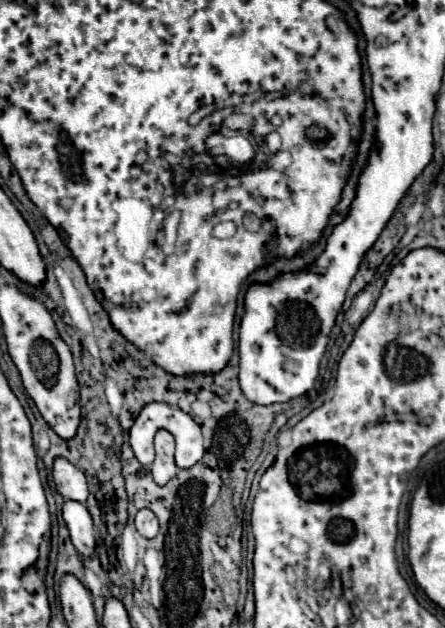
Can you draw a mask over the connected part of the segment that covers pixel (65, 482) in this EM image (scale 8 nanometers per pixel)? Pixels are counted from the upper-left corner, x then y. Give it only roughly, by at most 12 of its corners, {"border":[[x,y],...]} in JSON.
{"border":[[64,458],[54,462],[56,490],[64,500],[86,502],[84,474]]}

